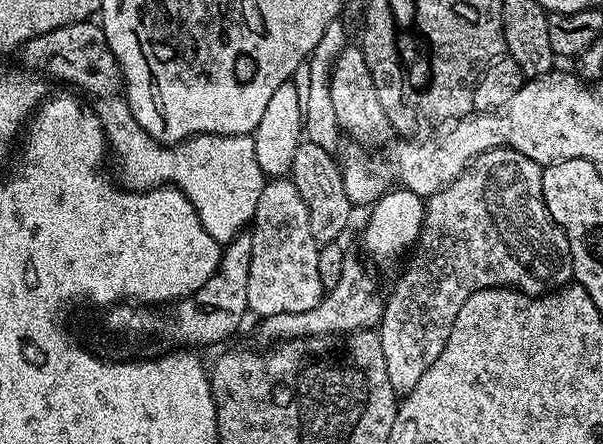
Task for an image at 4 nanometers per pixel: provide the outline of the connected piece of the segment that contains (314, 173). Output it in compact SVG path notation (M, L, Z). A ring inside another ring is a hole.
M309 138L302 139L294 152L290 173L294 186L298 186L298 194L302 194L302 202L306 202L306 210L310 214L310 234L314 234L317 245L339 241L339 236L347 230L354 212L350 198L346 198L341 165L327 152L329 149L321 144L315 144Z

